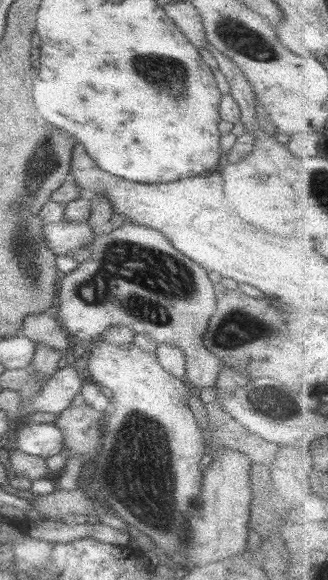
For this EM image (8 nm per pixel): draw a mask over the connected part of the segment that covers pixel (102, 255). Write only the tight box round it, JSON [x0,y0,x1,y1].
[58,221,226,390]

